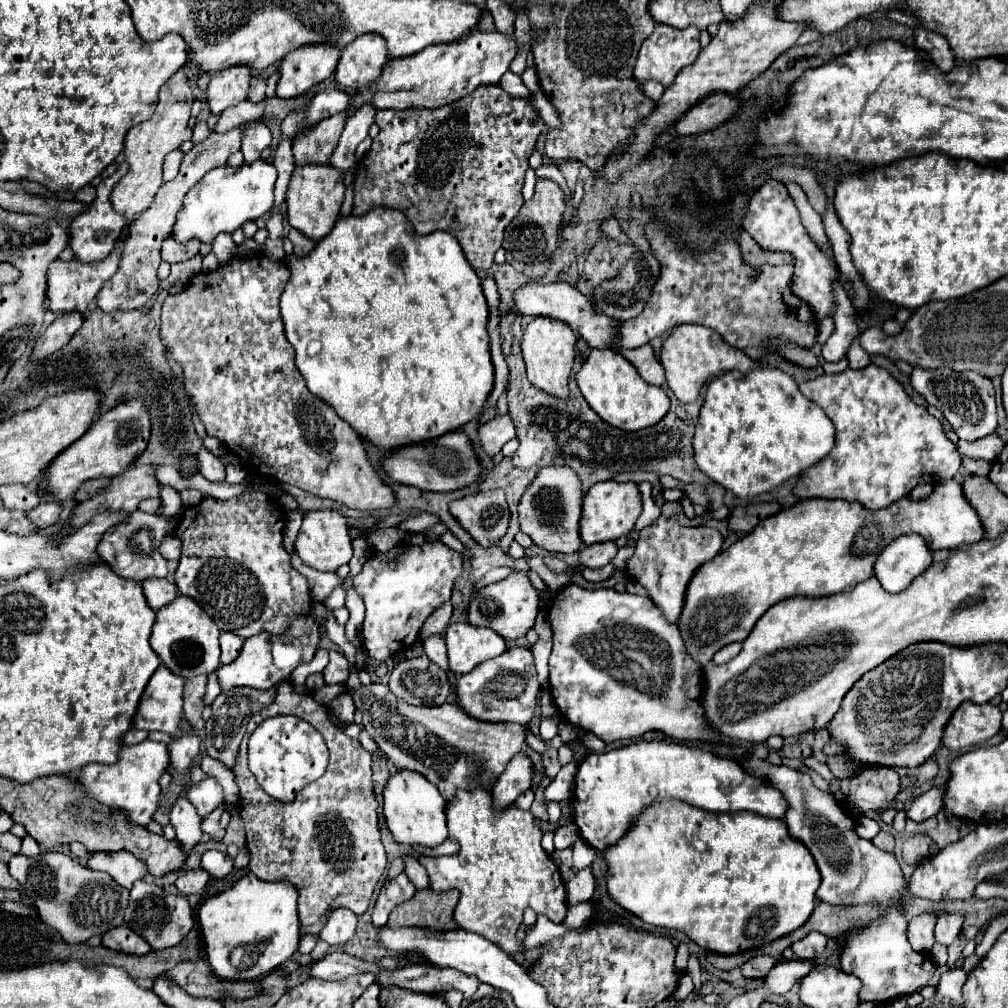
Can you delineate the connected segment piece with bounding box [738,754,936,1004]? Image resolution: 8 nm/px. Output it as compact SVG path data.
M756 756L738 758L744 770L750 770L754 778L768 780L788 802L784 822L788 834L802 842L820 870L820 886L816 898L826 904L864 904L878 902L884 908L884 918L872 922L862 930L848 934L846 946L840 956L840 966L846 974L856 974L862 980L862 1000L876 1004L890 1002L898 996L918 992L928 984L936 972L936 964L930 954L918 954L906 940L906 918L904 918L904 876L894 854L876 848L872 842L858 838L854 820L842 810L832 794L818 790L808 774L790 770L786 766L774 766Z

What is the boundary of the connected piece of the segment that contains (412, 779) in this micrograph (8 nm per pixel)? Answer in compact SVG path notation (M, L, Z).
M398 770L390 776L384 788L384 818L386 826L392 832L398 844L406 846L426 846L436 848L448 838L446 828L446 800L440 796L438 788L422 778L422 774L414 774L410 770Z

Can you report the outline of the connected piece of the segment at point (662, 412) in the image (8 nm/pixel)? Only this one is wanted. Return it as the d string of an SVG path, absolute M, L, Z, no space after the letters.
M592 348L584 360L584 366L576 372L574 378L590 408L604 422L620 430L634 432L652 426L654 422L660 422L666 416L666 410L670 406L670 400L662 386L652 386L644 382L638 370L634 370L634 366L630 366L630 362L622 358L622 354L610 348Z

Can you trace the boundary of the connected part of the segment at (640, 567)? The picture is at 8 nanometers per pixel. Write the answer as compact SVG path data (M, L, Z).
M660 516L656 522L652 522L648 528L640 532L636 552L630 558L626 572L630 578L640 582L646 590L648 596L654 600L654 604L664 612L666 620L676 624L682 606L686 600L686 588L694 572L708 560L712 560L722 548L722 536L714 528L688 528L680 526L676 518Z

